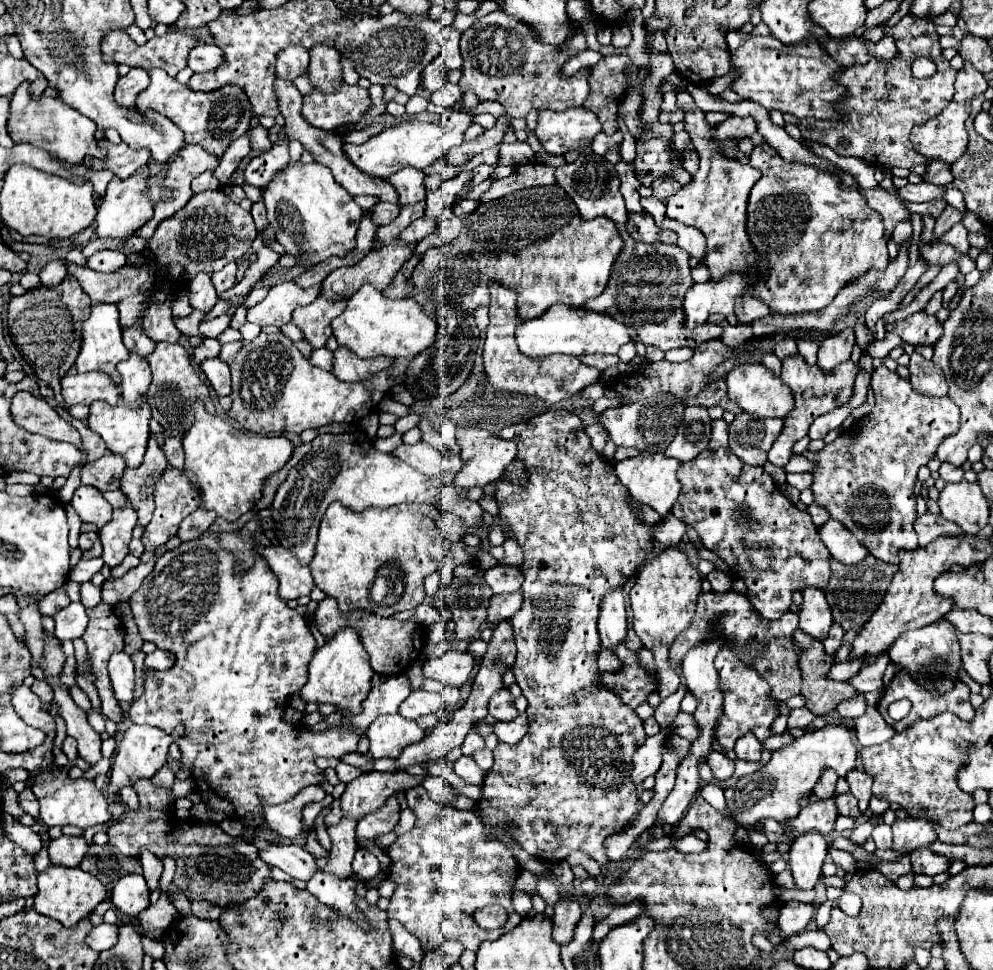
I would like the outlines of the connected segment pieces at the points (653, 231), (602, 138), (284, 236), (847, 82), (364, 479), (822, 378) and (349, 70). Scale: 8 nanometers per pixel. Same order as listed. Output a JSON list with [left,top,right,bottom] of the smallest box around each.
[[625,212,677,245],[591,132,623,156],[263,162,363,270],[797,14,955,168],[271,432,441,564],[768,354,857,468],[341,56,359,84]]

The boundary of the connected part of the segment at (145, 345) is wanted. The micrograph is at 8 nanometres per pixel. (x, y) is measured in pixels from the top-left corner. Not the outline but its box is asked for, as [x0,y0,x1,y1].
[123,320,155,356]

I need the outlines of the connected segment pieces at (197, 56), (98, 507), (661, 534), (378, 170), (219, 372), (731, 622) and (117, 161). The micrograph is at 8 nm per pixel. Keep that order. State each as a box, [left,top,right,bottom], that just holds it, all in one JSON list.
[[187,42,223,72],[69,486,113,528],[655,514,687,546],[343,108,471,180],[201,358,231,396],[669,592,803,702],[83,142,151,180]]

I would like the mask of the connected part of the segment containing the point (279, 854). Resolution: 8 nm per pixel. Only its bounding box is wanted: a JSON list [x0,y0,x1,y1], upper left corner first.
[259,844,317,882]

